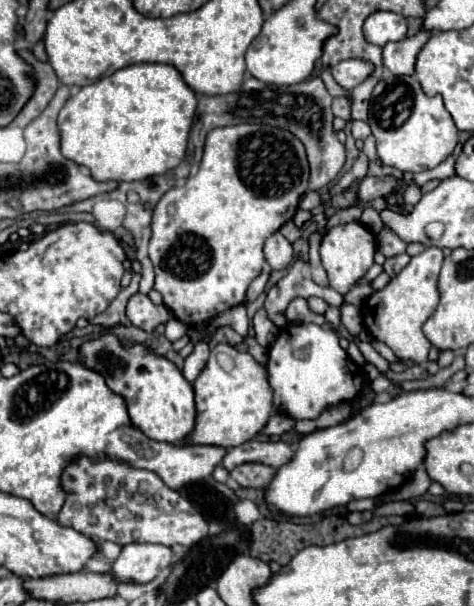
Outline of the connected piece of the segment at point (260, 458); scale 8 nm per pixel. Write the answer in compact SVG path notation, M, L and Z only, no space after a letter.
M252 439L238 445L238 447L228 449L222 465L228 471L232 471L234 467L238 467L242 463L256 461L256 463L264 463L264 465L270 465L270 467L278 469L284 463L288 463L288 459L292 459L292 455L294 455L294 449L284 441L261 442Z

